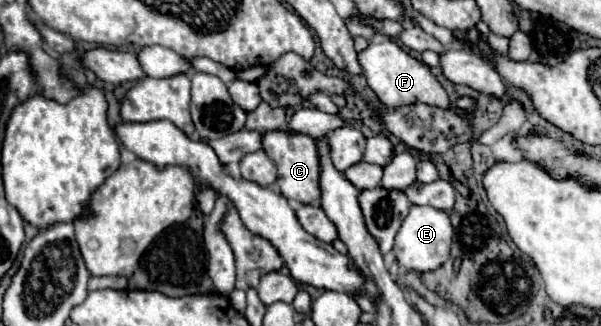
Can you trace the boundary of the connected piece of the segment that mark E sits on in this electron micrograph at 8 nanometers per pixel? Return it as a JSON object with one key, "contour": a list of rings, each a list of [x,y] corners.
{"contour":[[[412,206],[400,226],[400,232],[396,234],[396,242],[394,242],[396,260],[408,272],[418,272],[418,274],[432,272],[448,260],[452,236],[454,236],[454,228],[446,212],[440,212],[432,206]]]}

